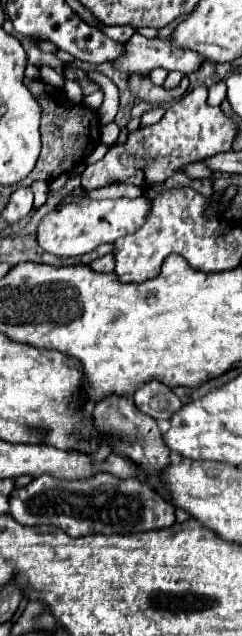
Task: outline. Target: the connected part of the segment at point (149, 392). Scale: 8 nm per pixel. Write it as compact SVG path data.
M148 382L144 386L140 386L136 392L134 392L134 402L136 402L136 408L148 416L152 416L154 420L160 420L160 418L172 418L172 414L176 410L180 410L180 400L178 396L162 382Z

